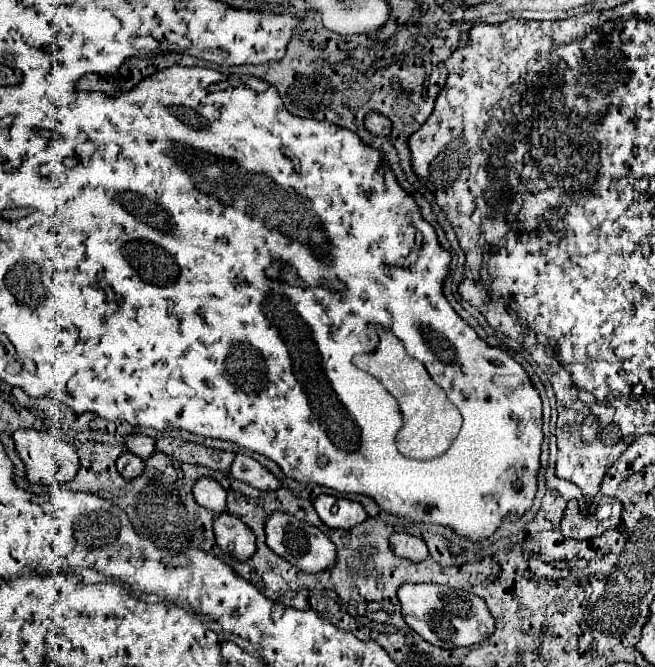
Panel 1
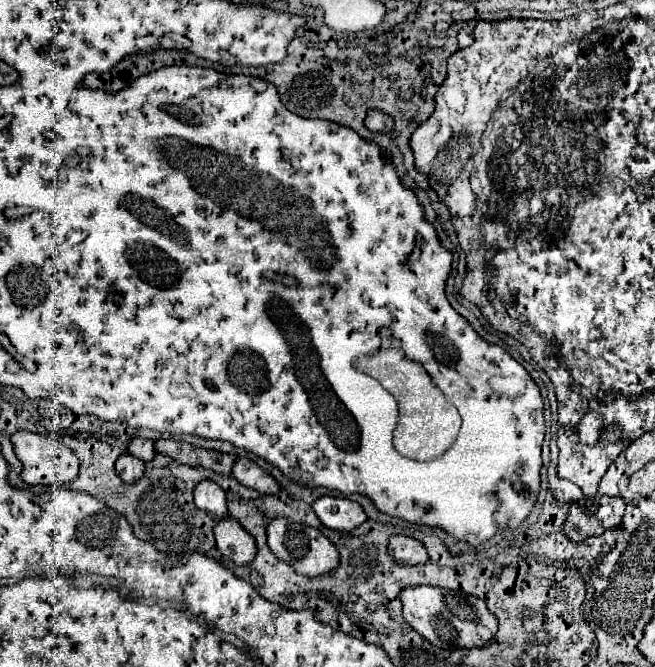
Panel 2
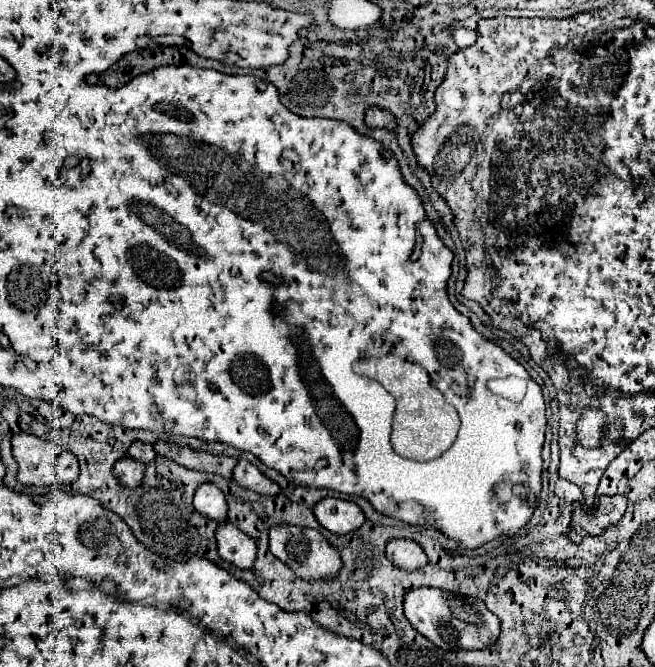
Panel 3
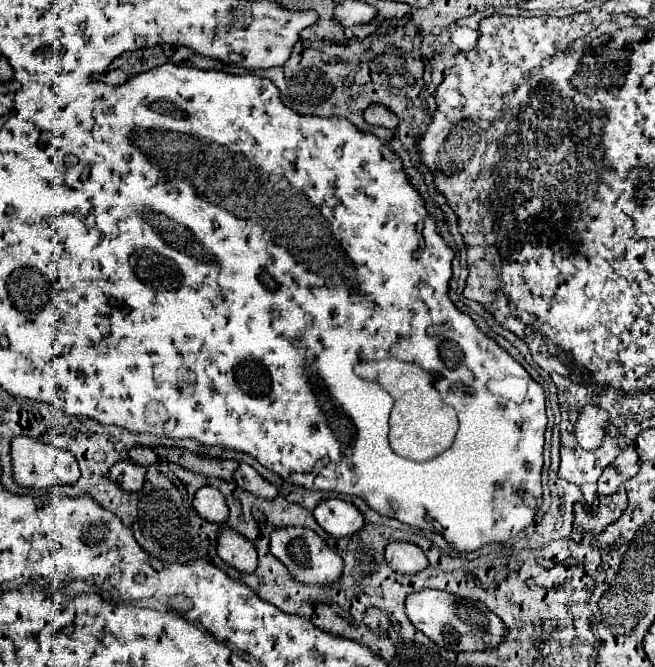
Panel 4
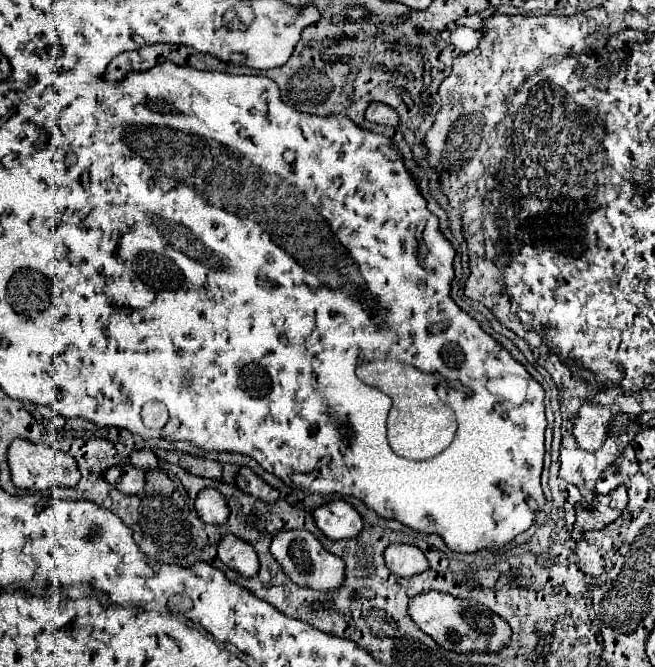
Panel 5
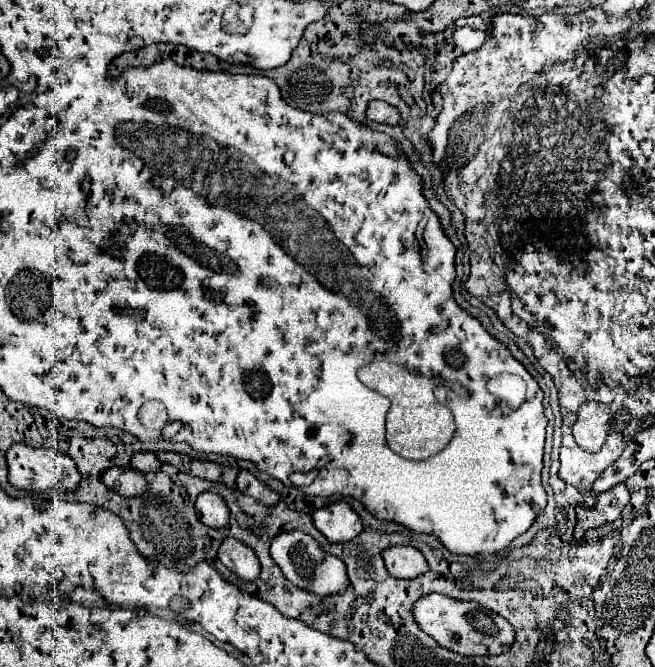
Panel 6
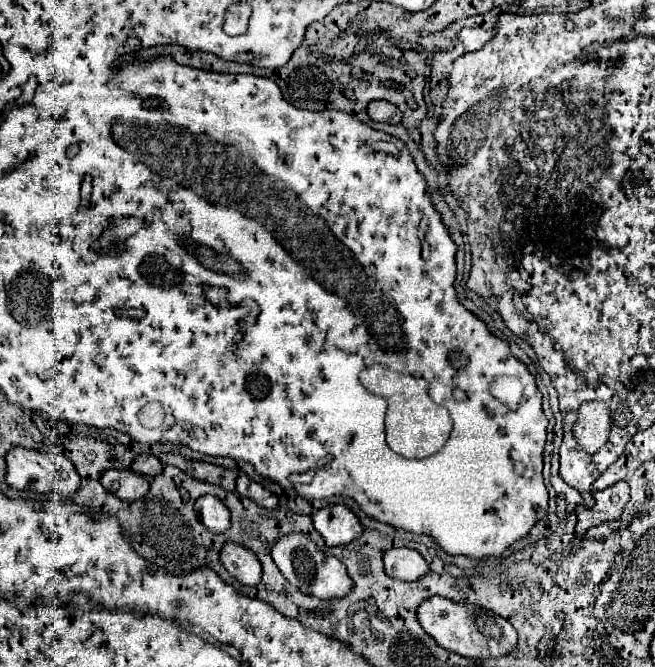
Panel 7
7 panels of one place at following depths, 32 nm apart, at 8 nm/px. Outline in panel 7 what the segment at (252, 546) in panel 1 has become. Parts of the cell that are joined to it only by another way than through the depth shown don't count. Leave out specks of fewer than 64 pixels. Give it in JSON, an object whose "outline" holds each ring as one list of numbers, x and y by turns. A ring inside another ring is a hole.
{"outline":[[228,542,220,550,220,562,226,566,226,570,238,578,242,584,256,586,262,576,262,566,256,560,256,554,242,544]]}

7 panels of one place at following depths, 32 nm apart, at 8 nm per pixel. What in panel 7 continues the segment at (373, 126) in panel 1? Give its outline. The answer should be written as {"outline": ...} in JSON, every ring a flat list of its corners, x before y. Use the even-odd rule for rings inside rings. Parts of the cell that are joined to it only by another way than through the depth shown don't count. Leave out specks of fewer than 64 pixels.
{"outline":[[372,100,368,104,368,116,376,122,388,122,388,124,398,124,402,120,402,112,384,100]]}

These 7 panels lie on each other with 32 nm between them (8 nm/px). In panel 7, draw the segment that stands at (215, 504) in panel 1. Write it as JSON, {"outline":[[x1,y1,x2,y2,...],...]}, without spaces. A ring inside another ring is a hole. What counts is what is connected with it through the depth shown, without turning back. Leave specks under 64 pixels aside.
{"outline":[[200,496,196,500,196,512,206,528,212,532,224,532,230,528,230,512,216,496]]}

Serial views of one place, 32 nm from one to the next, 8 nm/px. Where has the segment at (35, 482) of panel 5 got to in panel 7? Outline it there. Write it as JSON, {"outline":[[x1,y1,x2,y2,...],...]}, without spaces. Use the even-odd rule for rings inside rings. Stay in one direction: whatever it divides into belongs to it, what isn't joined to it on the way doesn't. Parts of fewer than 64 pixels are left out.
{"outline":[[14,446,6,456,6,464,8,464,6,482,16,490,58,492,62,496,72,496,80,488,80,476,74,464,64,454,50,454,50,452,30,450,24,446]]}

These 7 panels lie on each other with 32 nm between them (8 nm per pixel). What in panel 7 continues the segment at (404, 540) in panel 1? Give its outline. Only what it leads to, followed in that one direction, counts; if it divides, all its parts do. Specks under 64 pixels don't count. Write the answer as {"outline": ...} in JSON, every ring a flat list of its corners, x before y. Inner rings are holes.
{"outline":[[390,548,384,552,384,568,390,578,414,582,430,568,420,552,412,548]]}

